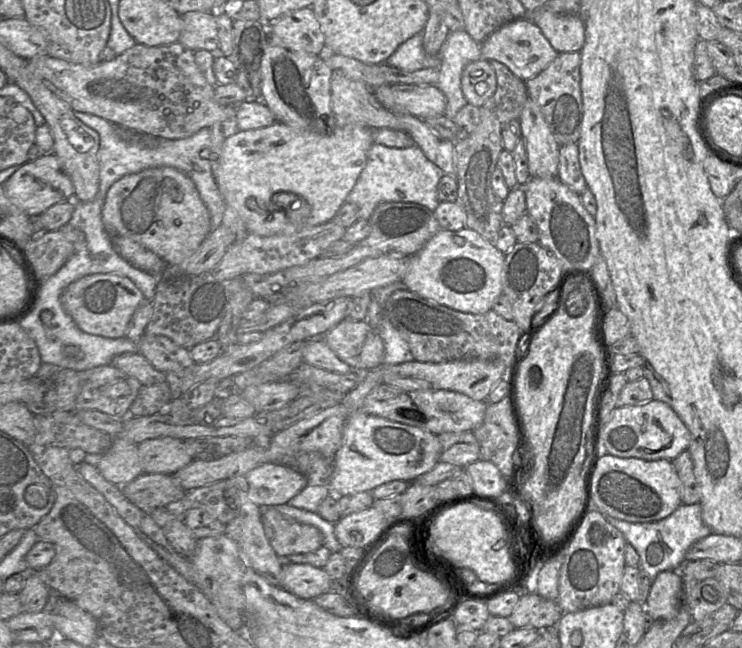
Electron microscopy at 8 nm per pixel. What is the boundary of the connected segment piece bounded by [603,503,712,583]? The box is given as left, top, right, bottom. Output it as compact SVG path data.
M700 503L681 504L672 514L657 522L631 523L623 521L608 514L603 514L605 519L624 536L640 557L639 569L643 569L651 582L663 571L679 571L686 563L687 550L698 540L712 534L711 529L702 519Z

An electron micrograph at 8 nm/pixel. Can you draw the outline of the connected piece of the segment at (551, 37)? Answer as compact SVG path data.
M542 8L528 14L558 52L580 52L585 43L585 25L579 14L557 14Z

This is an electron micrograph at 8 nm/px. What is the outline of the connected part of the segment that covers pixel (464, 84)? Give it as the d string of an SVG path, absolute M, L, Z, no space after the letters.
M482 58L465 66L461 75L461 90L468 104L480 108L496 89L496 73L488 60Z

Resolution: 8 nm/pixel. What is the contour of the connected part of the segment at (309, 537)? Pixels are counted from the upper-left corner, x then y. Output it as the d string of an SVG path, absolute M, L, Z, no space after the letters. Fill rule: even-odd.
M274 507L263 511L262 523L266 537L279 557L307 554L323 545L323 535L316 527L297 522Z

